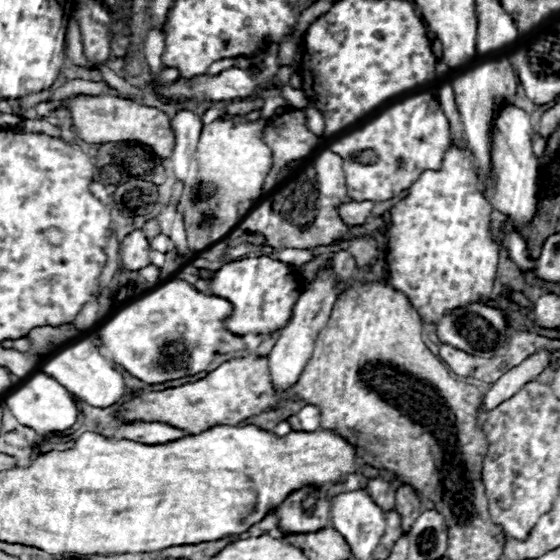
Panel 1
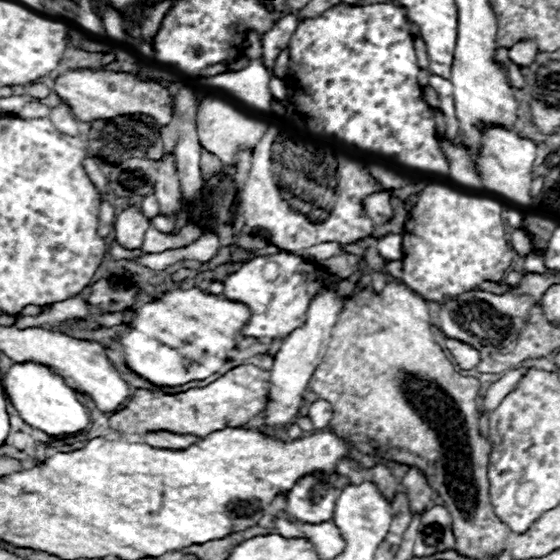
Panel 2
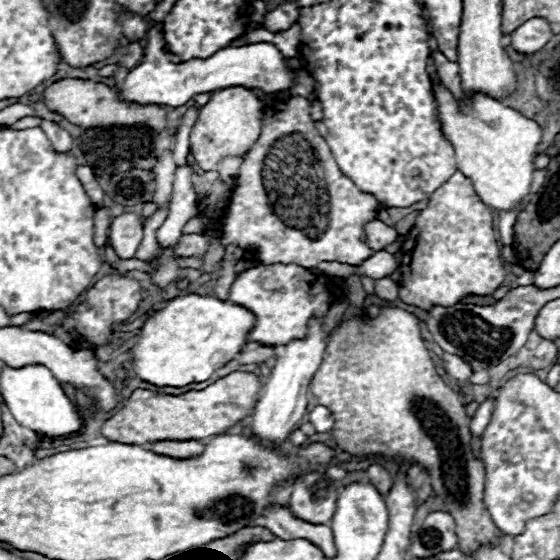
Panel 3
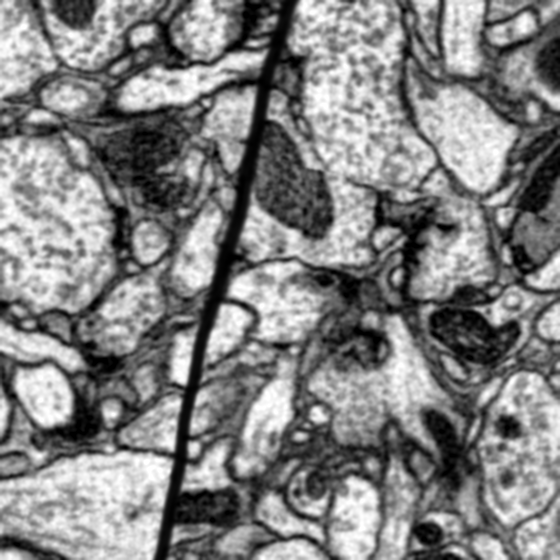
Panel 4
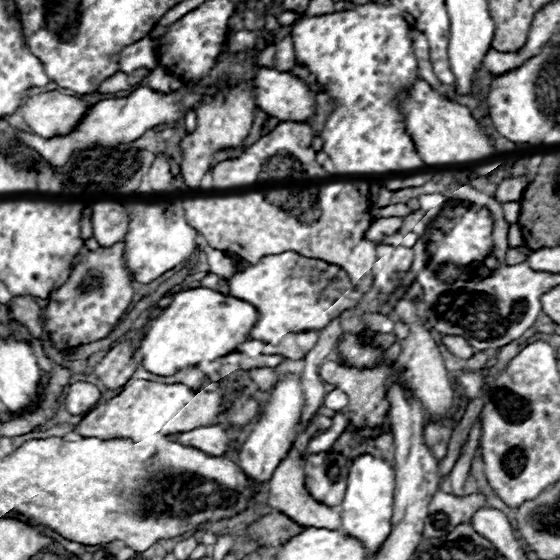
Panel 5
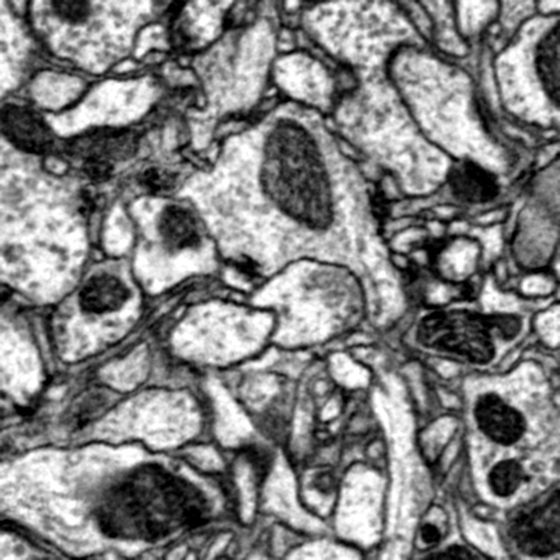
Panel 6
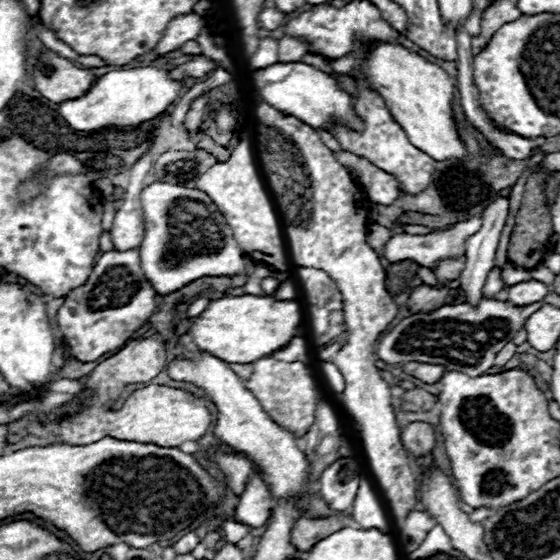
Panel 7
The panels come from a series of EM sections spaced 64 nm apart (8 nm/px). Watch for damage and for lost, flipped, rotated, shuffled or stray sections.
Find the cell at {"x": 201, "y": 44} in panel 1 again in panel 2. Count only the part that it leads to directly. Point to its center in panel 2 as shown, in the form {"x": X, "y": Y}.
{"x": 211, "y": 26}

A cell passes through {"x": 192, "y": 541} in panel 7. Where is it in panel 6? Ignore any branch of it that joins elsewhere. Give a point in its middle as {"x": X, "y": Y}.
{"x": 177, "y": 555}

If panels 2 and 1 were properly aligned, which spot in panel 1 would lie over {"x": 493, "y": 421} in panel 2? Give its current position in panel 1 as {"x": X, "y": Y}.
{"x": 486, "y": 427}

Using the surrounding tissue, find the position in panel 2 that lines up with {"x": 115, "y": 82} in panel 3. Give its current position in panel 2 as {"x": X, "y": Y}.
{"x": 121, "y": 66}

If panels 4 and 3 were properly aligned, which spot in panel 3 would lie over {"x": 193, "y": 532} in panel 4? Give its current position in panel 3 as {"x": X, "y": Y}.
{"x": 200, "y": 534}

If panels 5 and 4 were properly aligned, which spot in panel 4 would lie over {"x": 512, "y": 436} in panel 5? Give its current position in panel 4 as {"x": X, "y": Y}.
{"x": 504, "y": 454}

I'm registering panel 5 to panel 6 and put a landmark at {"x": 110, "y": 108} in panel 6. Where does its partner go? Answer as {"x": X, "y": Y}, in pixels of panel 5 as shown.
{"x": 101, "y": 130}

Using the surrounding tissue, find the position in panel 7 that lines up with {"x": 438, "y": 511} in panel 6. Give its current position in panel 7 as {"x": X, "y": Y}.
{"x": 420, "y": 518}

